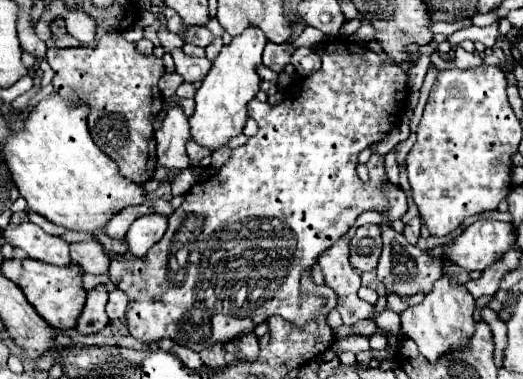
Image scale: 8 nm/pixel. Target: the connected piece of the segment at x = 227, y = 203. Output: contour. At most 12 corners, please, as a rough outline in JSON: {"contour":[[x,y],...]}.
{"contour":[[350,40],[112,260],[130,334],[196,352],[324,298],[358,152],[408,74]]}

